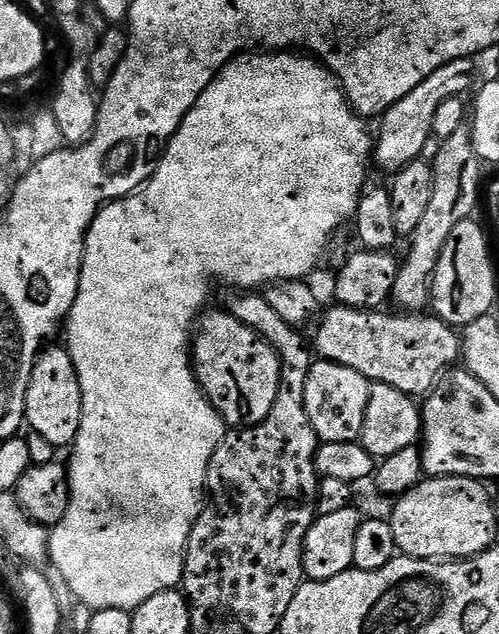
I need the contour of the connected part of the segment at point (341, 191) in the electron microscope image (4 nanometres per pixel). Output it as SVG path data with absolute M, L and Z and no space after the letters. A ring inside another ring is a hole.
M266 50L261 54L243 54L234 57L230 63L224 65L219 71L218 76L204 90L204 94L200 94L200 98L196 102L196 106L192 106L192 110L188 110L188 114L184 118L184 122L178 127L177 134L170 139L166 145L165 152L162 153L158 168L154 172L154 176L147 184L142 185L138 191L131 196L124 196L120 200L112 200L109 204L103 204L98 209L96 218L91 222L90 228L86 232L86 249L84 250L84 258L82 259L82 273L80 274L80 286L76 294L76 302L72 306L70 315L66 317L64 325L64 336L66 332L66 341L64 347L69 352L72 362L76 366L76 374L80 378L80 390L84 398L84 414L80 422L80 430L78 437L74 439L72 451L69 453L68 459L68 479L70 482L70 505L64 514L62 521L53 525L50 532L50 555L49 563L54 563L56 571L62 575L64 583L70 587L70 592L75 597L77 603L87 604L89 608L95 610L100 608L125 608L133 610L139 608L144 602L148 602L148 598L152 598L152 594L160 594L177 589L182 583L182 571L184 570L184 562L186 561L186 543L192 534L195 522L198 521L198 515L202 513L204 507L204 493L206 491L206 475L208 474L208 466L212 462L212 454L216 454L216 450L220 446L220 442L226 436L228 425L222 421L222 416L217 410L210 405L208 398L202 392L202 387L198 384L198 379L194 377L194 366L192 363L192 332L196 321L201 317L206 304L210 300L210 287L213 286L214 280L219 280L222 284L231 284L234 290L262 290L271 284L280 284L283 280L306 280L309 272L317 266L322 260L322 255L326 252L326 247L330 244L330 235L341 226L342 223L349 221L353 217L354 212L358 209L358 199L362 193L362 187L366 185L366 177L369 165L372 160L372 132L366 129L367 121L354 111L354 107L347 100L345 92L342 91L342 85L338 83L337 76L326 67L325 64L317 59L311 58L306 54L299 54L294 50Z

